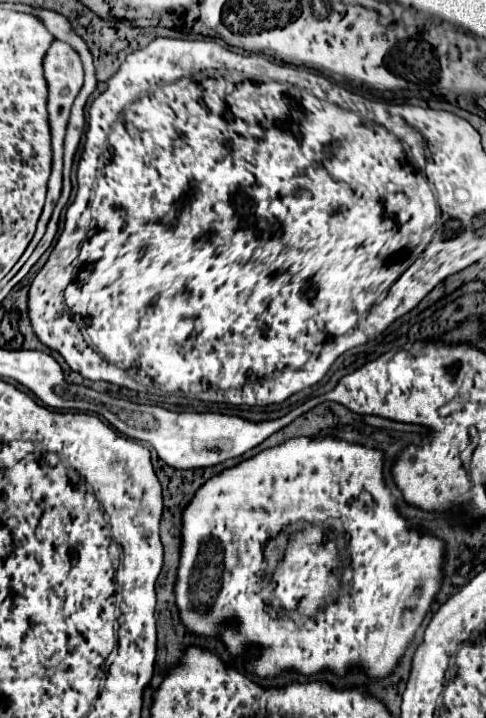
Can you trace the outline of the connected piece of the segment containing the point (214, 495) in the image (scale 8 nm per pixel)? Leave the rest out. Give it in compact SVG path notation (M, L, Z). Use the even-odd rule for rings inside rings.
M298 437L298 439L290 439L290 441L286 441L286 443L282 443L282 445L278 445L278 447L272 447L272 449L266 449L266 451L262 451L262 453L258 453L258 455L254 455L254 457L252 457L252 459L246 459L246 461L242 461L242 463L238 463L238 465L236 465L236 467L230 467L230 469L226 469L226 471L222 471L222 473L220 473L220 475L216 475L216 477L212 477L212 479L208 479L208 481L206 481L206 483L204 483L204 485L202 485L202 487L200 487L200 489L198 489L198 491L196 491L196 495L194 495L194 499L192 499L192 501L190 501L190 505L188 505L188 507L186 507L186 509L184 509L184 513L182 513L182 539L184 539L184 541L182 541L182 565L180 565L180 567L178 567L178 581L176 581L176 605L178 605L178 609L180 609L180 619L182 619L182 623L184 623L184 625L186 625L186 629L188 629L188 631L192 631L192 633L198 633L198 635L210 635L210 637L218 637L218 639L222 639L222 641L224 641L224 645L226 645L226 649L228 649L228 651L230 651L230 655L234 655L234 657L236 657L236 655L244 655L244 653L246 653L246 651L248 651L248 649L250 649L250 647L252 647L252 645L254 645L254 643L256 643L256 645L258 645L258 647L260 647L260 657L256 657L256 659L250 659L250 661L246 661L246 669L248 669L248 671L250 671L250 673L256 673L256 675L258 675L258 677L276 677L276 675L280 675L280 673L282 673L282 671L284 671L284 669L296 669L296 671L298 671L298 673L302 673L302 675L314 675L314 673L318 673L318 671L322 671L322 669L330 669L330 671L332 671L332 673L336 673L336 675L346 675L346 671L348 671L348 669L350 669L350 667L356 667L356 665L362 665L362 667L364 667L364 669L366 669L366 671L368 671L368 675L370 675L370 677L386 677L386 675L388 675L388 673L392 673L392 671L394 671L394 667L396 667L396 665L398 665L398 661L400 661L400 657L402 657L402 655L404 655L404 653L406 653L406 647L408 647L408 643L410 643L410 639L412 639L412 637L414 637L414 633L416 633L416 629L418 629L418 627L420 627L420 623L422 623L422 619L424 619L424 615L426 615L426 613L428 613L428 611L430 611L430 603L432 603L432 599L434 599L434 597L436 597L436 593L438 593L438 589L440 589L440 583L442 583L442 563L444 563L444 543L442 543L442 541L440 541L440 539L436 539L436 537L432 537L432 535L426 535L426 533L418 533L418 531L414 531L414 529L410 529L410 527L408 527L408 523L406 523L406 521L404 521L404 517L402 517L402 515L400 515L400 513L398 513L398 509L396 509L396 503L394 503L394 499L392 499L392 495L390 495L390 491L388 491L388 489L386 489L386 485L384 485L384 479L382 479L382 461L384 461L384 457L382 457L382 453L380 453L380 451L376 451L376 449L368 449L368 447L362 447L362 445L352 445L352 443L346 443L346 441L340 441L340 439L334 439L334 437L326 437L326 439L308 439L308 437ZM326 517L338 517L338 519L340 519L340 521L342 521L342 529L343 529L343 534L342 534L342 535L343 535L343 536L344 536L344 539L345 539L345 550L346 550L346 557L347 557L347 558L348 558L348 559L349 559L349 565L348 565L348 566L347 566L347 567L345 567L345 569L344 569L344 571L343 571L343 573L342 573L342 581L343 581L343 586L342 586L342 589L340 589L340 590L338 590L338 591L337 591L337 592L336 592L336 593L335 593L335 595L334 595L334 601L333 601L333 602L332 602L332 603L331 603L331 604L329 604L329 605L324 605L324 603L330 603L330 601L332 601L332 593L334 593L334 589L336 589L336 587L338 587L338 585L340 585L340 581L338 581L338 579L336 579L336 573L338 573L338 563L340 563L340 561L338 561L338 559L340 559L340 555L338 555L338 541L336 541L336 539L334 539L334 537L332 537L332 535L330 535L330 539L328 539L328 535L326 535L326 533L324 533L324 531L320 531L320 529L314 529L314 527L308 527L308 529L304 529L304 531L300 531L300 533L296 533L296 535L294 535L294 537L290 537L290 535L292 535L292 533L291 533L291 532L293 532L293 531L295 531L295 530L296 530L296 525L297 525L297 521L326 521ZM288 537L290 537L290 541L288 541L288 547L286 547L286 553L284 553L284 557L282 557L282 559L280 559L280 563L278 563L278 567L276 567L276 569L274 569L274 571L272 571L272 573L270 573L270 579L268 579L268 583L270 583L270 585L272 585L272 587L274 587L274 595L272 595L272 597L274 597L274 599L276 599L276 603L278 603L278 605L280 605L280 607L282 607L282 609L284 609L284 611L291 611L291 618L292 618L292 619L290 619L290 617L286 617L286 613L282 613L282 609L278 609L278 607L272 607L272 605L270 605L270 609L266 609L266 605L262 605L262 601L264 601L264 599L262 599L262 583L263 583L263 582L264 582L264 581L265 581L265 580L266 580L266 579L267 579L267 578L268 578L268 577L269 577L269 570L268 570L268 557L267 557L267 555L266 555L266 553L265 553L265 552L264 552L264 545L266 545L266 543L268 543L268 541L270 541L270 539L284 539L284 541L285 541L285 540L286 540L286 539L287 539L287 538L288 538ZM236 617L238 617L238 625L236 625L236 627L230 627L230 623L226 623L226 621L230 621L230 619L236 619Z

